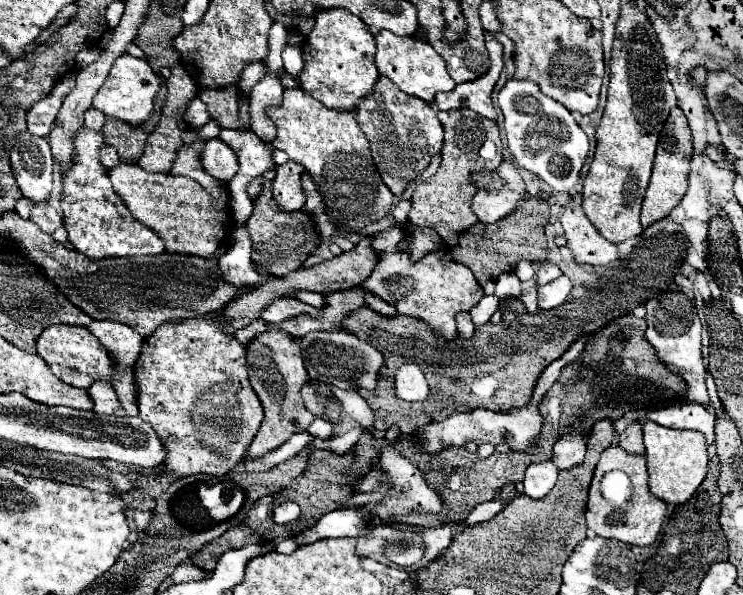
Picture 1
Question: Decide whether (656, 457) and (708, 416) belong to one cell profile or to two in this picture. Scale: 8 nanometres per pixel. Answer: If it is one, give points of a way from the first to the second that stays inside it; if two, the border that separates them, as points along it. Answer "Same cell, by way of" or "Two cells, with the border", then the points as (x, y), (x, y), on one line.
Two cells, with the border (669, 428), (696, 430), (702, 432), (705, 435), (705, 438)

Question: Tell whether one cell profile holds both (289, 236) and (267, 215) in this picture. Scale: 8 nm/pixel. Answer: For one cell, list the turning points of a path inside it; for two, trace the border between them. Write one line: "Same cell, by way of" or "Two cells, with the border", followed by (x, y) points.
Same cell, by way of (279, 230), (263, 222)

